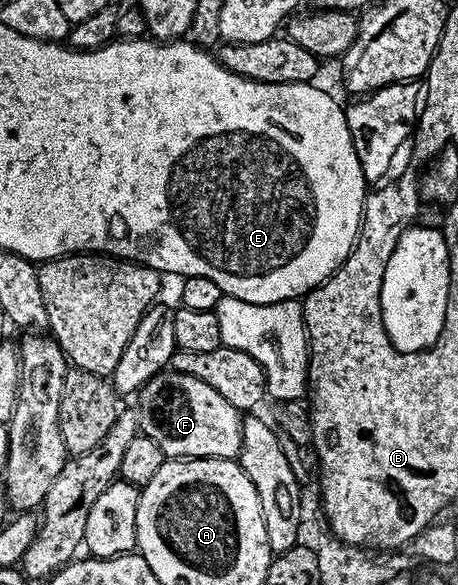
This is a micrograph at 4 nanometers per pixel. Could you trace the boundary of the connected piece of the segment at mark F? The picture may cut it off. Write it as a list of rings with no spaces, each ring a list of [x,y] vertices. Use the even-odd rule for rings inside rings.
[[[165,371],[154,375],[138,394],[139,432],[162,447],[165,458],[236,459],[243,447],[241,414],[209,384],[192,374]]]

